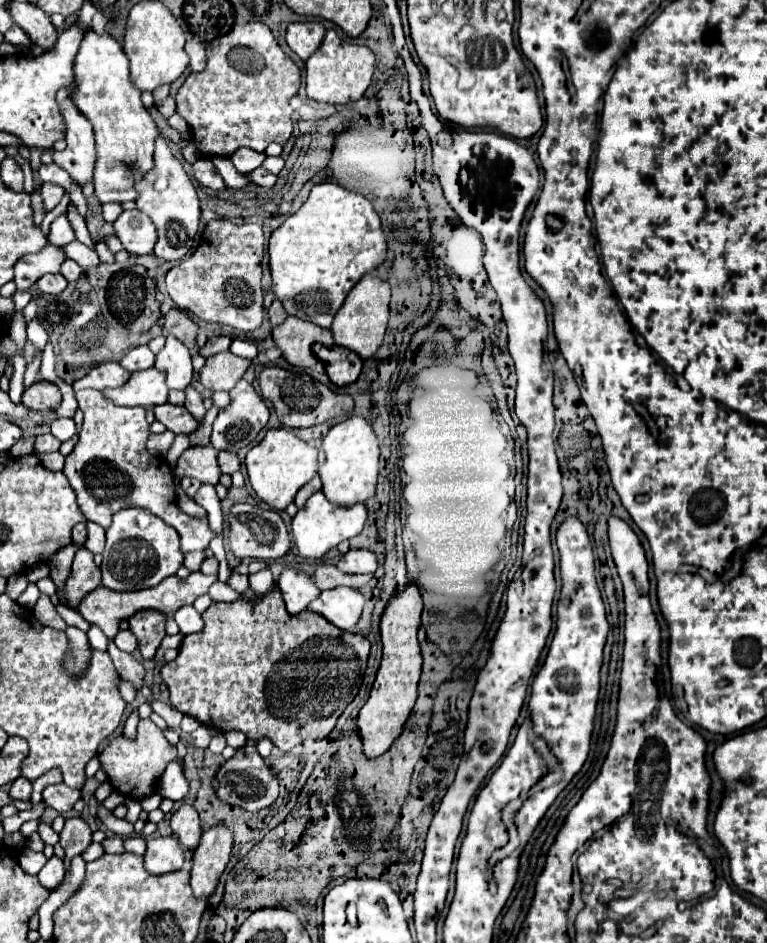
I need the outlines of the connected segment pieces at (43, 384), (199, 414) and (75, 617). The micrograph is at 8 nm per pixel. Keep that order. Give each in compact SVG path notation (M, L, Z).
M40 380L28 386L22 394L22 404L30 410L48 410L48 408L58 408L60 406L60 390L56 384Z
M192 386L184 388L184 394L186 394L184 406L188 408L188 412L190 412L194 418L198 418L198 422L202 422L202 418L204 418L204 414L206 414L206 408L202 406L202 396L200 396Z
M58 604L58 606L56 606L56 612L64 618L64 622L66 622L68 626L78 626L78 628L84 630L84 632L90 628L90 624L88 624L80 614L78 614L78 610L70 610L70 608Z

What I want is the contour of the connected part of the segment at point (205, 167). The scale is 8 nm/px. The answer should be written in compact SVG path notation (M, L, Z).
M200 158L196 164L192 164L192 170L194 170L194 178L202 184L202 186L208 186L212 190L224 190L226 184L222 180L222 176L218 174L218 170L214 168L212 160L208 158Z

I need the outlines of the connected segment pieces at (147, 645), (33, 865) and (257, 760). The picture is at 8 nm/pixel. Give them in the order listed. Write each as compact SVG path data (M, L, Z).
M136 612L136 616L128 618L132 634L138 638L138 650L144 660L152 660L162 638L166 636L166 616L164 612Z
M24 848L20 852L20 866L22 870L26 870L26 874L38 874L44 864L46 864L46 856L42 852L34 852L30 848Z
M248 744L240 750L236 750L236 754L226 760L226 764L220 766L220 770L216 772L216 796L222 802L228 802L232 806L240 806L244 810L262 810L266 806L270 806L276 798L278 798L278 780L272 774L272 770L266 766L264 758L258 754L254 744Z

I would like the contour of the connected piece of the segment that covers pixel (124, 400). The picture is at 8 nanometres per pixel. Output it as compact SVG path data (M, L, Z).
M156 368L132 372L130 380L120 388L102 390L106 400L118 406L158 406L168 398L168 388L164 384L164 372Z

